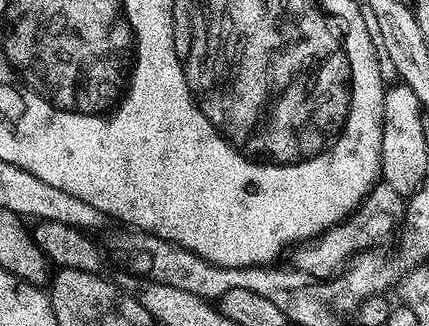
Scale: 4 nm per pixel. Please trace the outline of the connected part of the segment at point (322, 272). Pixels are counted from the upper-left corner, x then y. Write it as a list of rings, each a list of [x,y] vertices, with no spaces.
[[[382,182],[376,183],[370,194],[359,203],[359,207],[348,215],[347,219],[327,228],[319,236],[296,243],[290,249],[291,264],[300,272],[300,277],[312,281],[329,280],[350,261],[356,252],[365,252],[372,247],[371,239],[379,240],[382,236],[390,237],[398,229],[403,219],[404,197],[393,190],[393,186]]]

